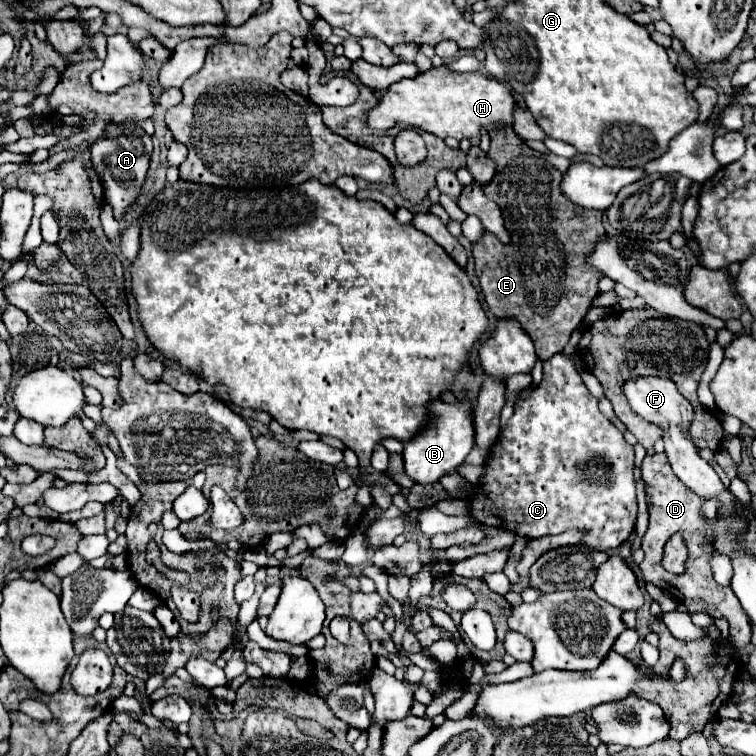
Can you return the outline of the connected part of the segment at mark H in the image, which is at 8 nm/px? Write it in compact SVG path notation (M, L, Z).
M439 66L439 68L427 70L425 74L419 74L415 78L403 78L403 80L391 84L387 88L387 92L383 94L379 106L375 106L369 112L367 124L371 128L385 130L385 128L391 128L395 122L403 122L407 126L423 128L423 130L439 136L441 140L451 136L451 138L457 138L457 140L467 138L471 142L479 142L479 136L481 136L483 130L491 132L491 130L497 130L497 128L511 128L511 124L513 124L513 110L515 110L513 94L511 94L509 86L505 86L501 80L485 76L481 72L461 74L461 72L451 72L445 66Z

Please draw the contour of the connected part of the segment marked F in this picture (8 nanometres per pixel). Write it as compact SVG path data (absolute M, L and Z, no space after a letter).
M631 378L623 384L623 394L631 406L631 410L641 416L643 420L647 420L649 424L657 426L661 430L661 438L665 442L665 454L669 458L669 464L675 472L675 476L687 484L693 492L697 492L701 498L709 500L713 496L717 496L721 500L719 504L719 512L721 514L727 514L729 516L729 528L731 530L743 530L745 528L745 520L739 518L735 514L735 496L721 484L717 472L713 470L711 464L707 464L701 456L699 456L699 448L693 446L693 438L689 436L689 426L691 426L691 420L693 420L693 408L691 404L677 392L677 386L673 380L669 378Z

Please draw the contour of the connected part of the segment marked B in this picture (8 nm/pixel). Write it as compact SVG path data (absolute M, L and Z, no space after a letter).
M435 402L431 404L433 420L431 424L421 432L421 436L405 442L403 450L403 462L405 462L405 472L407 476L423 486L423 488L433 488L441 476L455 472L465 456L473 448L473 420L471 420L471 402L457 402L457 404L447 404L447 402Z

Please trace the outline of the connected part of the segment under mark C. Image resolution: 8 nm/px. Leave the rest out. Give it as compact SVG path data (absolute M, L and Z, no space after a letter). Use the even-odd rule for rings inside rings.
M581 330L573 334L563 352L543 362L541 384L527 400L517 402L513 416L489 452L481 488L471 498L471 516L487 526L499 526L527 538L561 534L569 528L585 528L589 530L589 536L585 538L587 546L595 550L611 550L629 538L637 518L633 476L635 452L633 446L625 442L623 434L599 412L597 400L581 380L575 362L571 360L579 340Z

